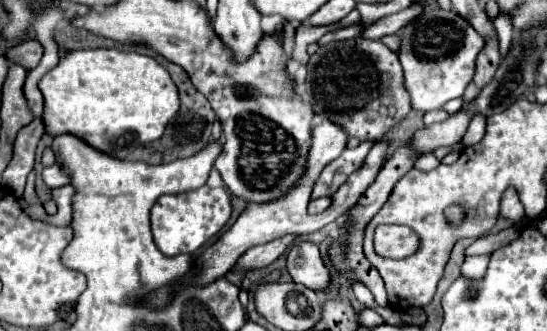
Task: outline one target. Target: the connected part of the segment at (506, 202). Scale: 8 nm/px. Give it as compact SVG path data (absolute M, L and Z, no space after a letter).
M509 187L501 197L501 217L507 217L511 221L519 221L523 217L523 205L519 201L519 195L513 187Z

